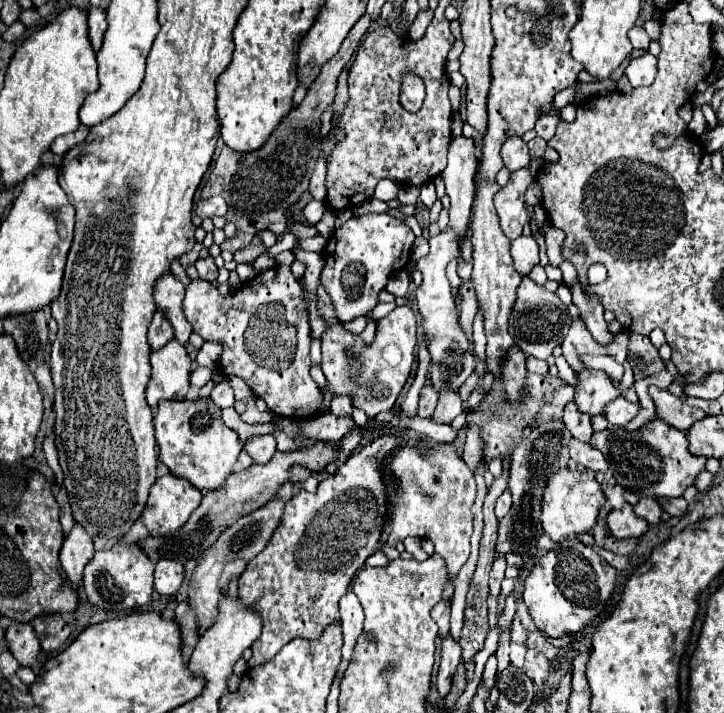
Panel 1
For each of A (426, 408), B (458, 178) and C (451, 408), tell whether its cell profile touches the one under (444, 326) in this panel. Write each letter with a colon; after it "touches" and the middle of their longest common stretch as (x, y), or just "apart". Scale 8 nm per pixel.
A: touches (434, 388)
B: touches (455, 233)
C: touches (450, 390)

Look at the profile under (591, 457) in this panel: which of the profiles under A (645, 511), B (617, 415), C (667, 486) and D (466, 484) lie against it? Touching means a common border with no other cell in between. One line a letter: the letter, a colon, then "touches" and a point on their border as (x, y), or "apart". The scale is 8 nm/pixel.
A: apart
B: apart
C: touches (602, 454)
D: apart

